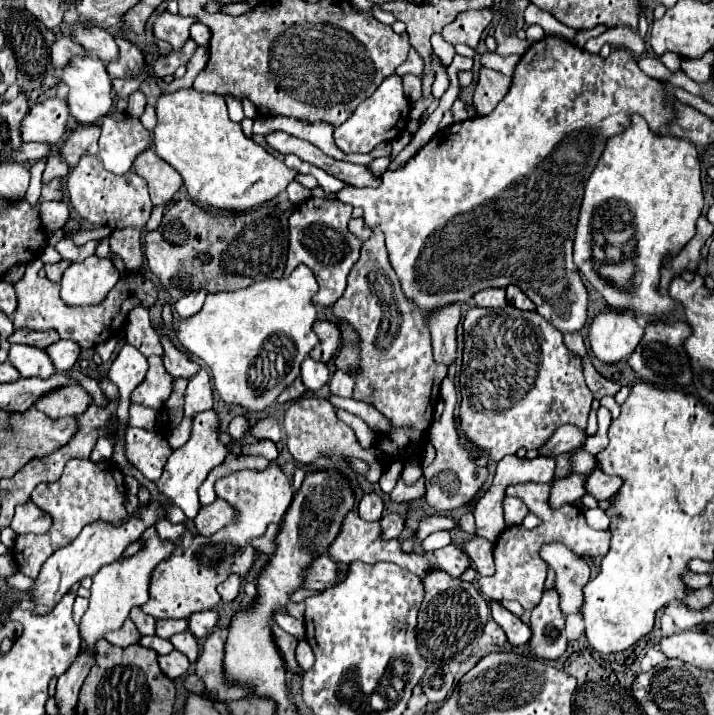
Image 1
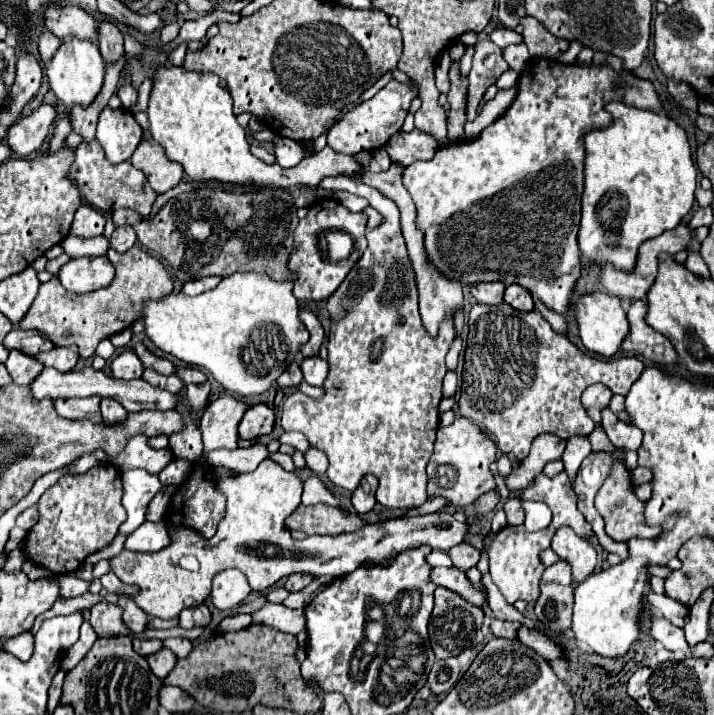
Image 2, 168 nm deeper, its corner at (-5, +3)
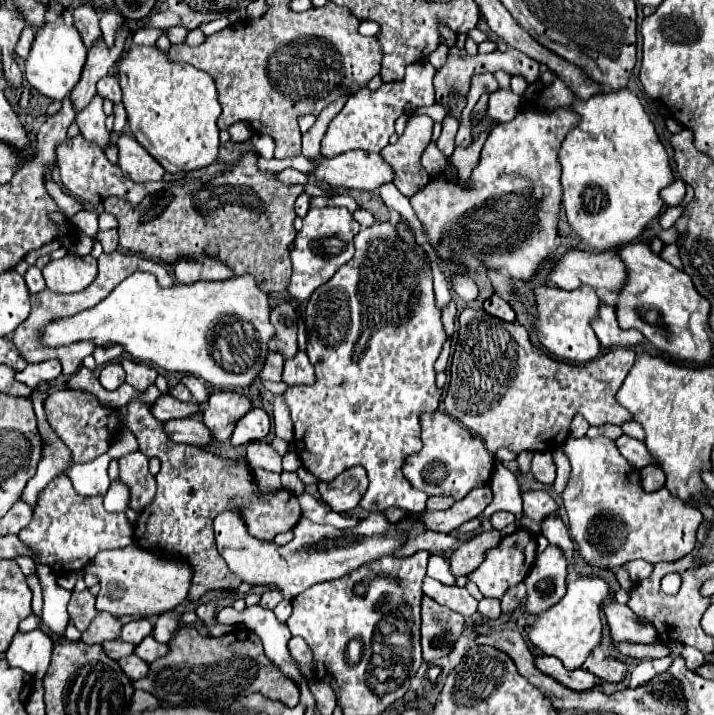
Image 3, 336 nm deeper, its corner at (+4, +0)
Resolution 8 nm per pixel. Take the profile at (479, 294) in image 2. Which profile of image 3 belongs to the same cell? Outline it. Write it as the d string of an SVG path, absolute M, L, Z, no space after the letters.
M468 274L452 278L452 290L454 290L456 296L462 298L464 302L474 302L474 300L478 298L478 294L480 294L478 284L476 284Z

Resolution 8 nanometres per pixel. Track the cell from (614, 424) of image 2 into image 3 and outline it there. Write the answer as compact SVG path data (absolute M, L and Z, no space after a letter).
M622 434L622 436L616 440L616 446L620 448L620 452L624 454L624 458L626 458L634 468L644 468L646 464L652 464L652 456L648 454L646 446L644 446L640 440Z

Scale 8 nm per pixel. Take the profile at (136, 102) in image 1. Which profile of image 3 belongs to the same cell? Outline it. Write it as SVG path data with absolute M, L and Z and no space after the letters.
M110 74L110 76L106 76L106 78L102 78L102 80L98 82L98 94L100 94L102 98L106 98L106 100L114 102L114 104L122 102L120 84L118 84L118 80L116 80L112 74Z

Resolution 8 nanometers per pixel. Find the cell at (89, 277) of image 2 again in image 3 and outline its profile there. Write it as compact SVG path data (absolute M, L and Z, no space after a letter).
M64 256L60 260L52 260L44 270L44 280L48 290L58 294L72 294L88 288L92 280L98 276L96 258L88 256Z

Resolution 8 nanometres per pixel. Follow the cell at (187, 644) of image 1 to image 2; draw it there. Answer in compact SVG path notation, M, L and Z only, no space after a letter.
M165 639L163 647L173 651L177 657L187 657L189 649L193 649L193 643L187 639Z

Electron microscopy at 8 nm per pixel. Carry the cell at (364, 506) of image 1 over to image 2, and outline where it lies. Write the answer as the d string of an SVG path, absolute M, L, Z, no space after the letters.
M367 473L361 479L359 487L353 491L353 497L351 497L351 503L353 503L357 513L367 513L367 511L373 509L373 505L375 505L375 491L377 491L377 477Z

